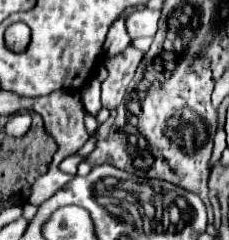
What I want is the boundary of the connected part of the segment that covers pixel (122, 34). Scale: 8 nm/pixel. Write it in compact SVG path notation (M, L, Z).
M118 19L118 21L114 21L112 27L108 29L108 35L106 35L106 41L104 41L106 53L100 55L100 61L122 53L128 45L130 45L130 37L128 37L128 33L126 33L126 29L124 29L124 19Z

